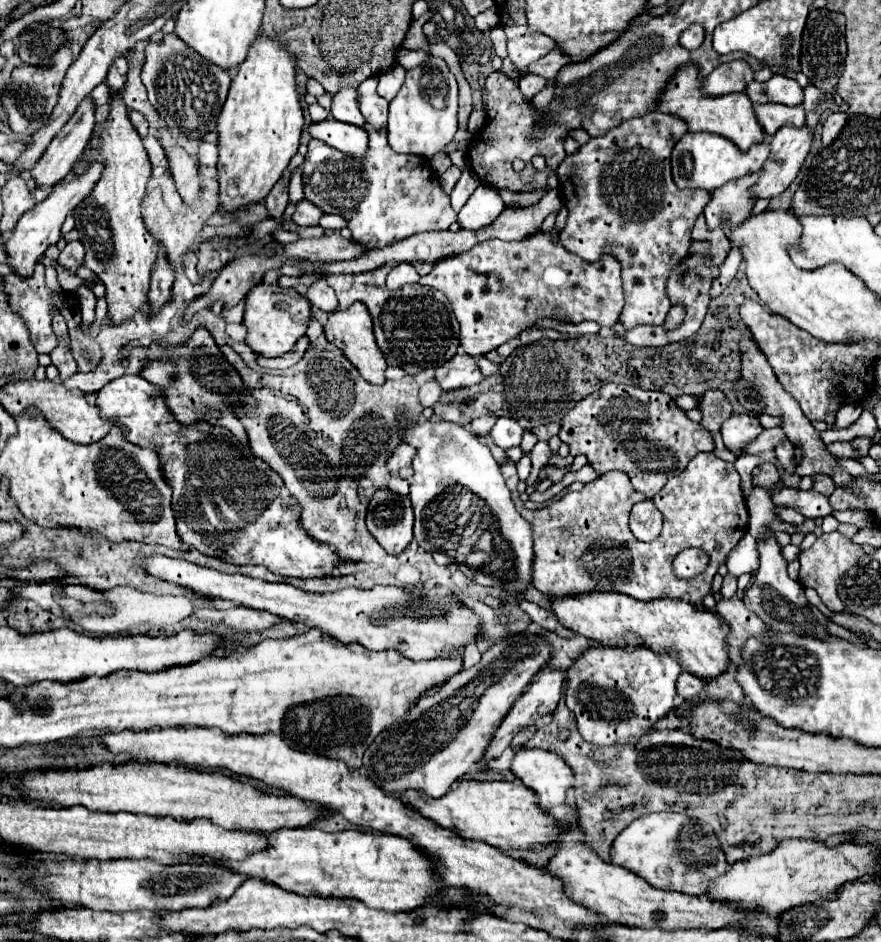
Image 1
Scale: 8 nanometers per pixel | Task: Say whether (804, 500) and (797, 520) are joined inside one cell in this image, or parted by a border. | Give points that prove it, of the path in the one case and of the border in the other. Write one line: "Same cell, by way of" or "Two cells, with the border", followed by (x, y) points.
Two cells, with the border (777, 508), (784, 508), (788, 506), (789, 508), (796, 509), (796, 511), (799, 511), (805, 518)

